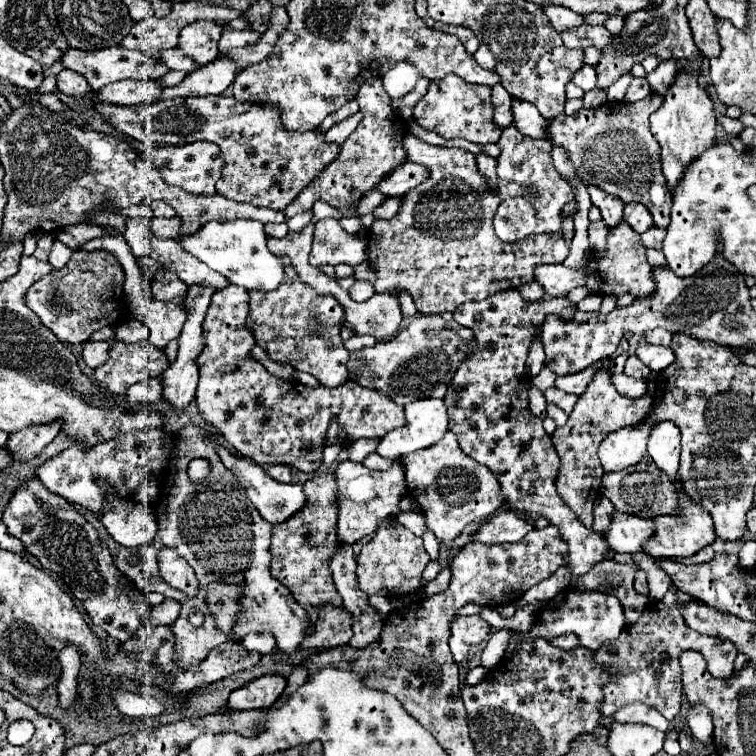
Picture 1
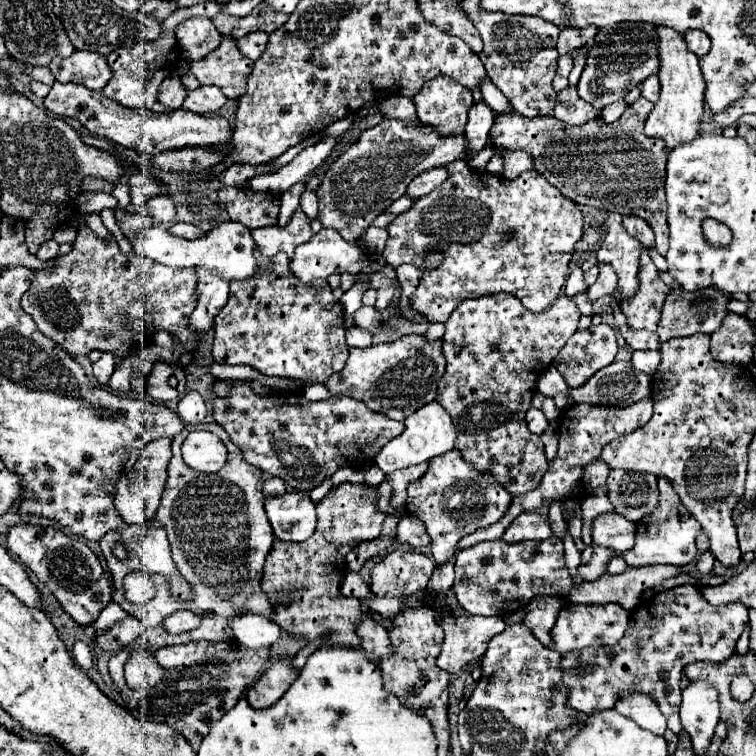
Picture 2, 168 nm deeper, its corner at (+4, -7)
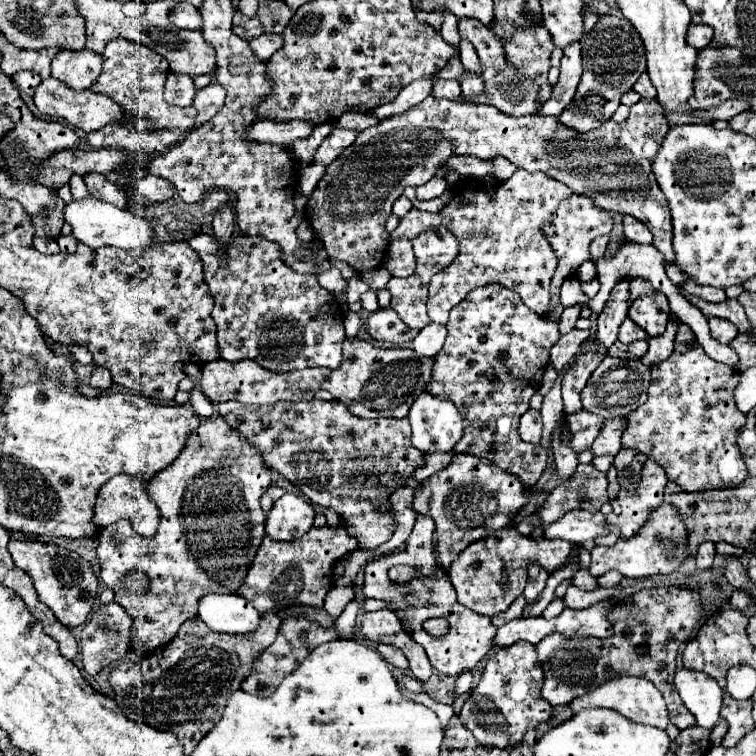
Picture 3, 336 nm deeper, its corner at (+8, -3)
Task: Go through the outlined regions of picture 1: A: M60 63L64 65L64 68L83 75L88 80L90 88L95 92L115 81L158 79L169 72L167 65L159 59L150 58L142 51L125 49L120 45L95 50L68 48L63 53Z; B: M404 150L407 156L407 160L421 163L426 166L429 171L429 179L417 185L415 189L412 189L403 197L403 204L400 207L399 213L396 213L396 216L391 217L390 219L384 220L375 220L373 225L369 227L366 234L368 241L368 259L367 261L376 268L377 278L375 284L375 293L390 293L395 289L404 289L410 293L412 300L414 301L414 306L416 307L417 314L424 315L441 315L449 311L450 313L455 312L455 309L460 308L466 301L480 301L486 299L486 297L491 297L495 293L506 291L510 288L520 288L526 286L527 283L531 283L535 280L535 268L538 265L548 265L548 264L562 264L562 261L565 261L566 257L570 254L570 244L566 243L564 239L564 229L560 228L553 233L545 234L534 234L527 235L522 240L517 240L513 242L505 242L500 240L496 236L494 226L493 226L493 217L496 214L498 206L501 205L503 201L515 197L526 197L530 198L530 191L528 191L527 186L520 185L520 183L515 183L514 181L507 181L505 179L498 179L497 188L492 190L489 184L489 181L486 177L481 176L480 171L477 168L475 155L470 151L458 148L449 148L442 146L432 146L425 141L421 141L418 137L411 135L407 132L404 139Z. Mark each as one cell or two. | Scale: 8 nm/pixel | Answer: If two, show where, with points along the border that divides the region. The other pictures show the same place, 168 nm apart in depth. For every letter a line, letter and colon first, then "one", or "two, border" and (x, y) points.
A: one
B: one

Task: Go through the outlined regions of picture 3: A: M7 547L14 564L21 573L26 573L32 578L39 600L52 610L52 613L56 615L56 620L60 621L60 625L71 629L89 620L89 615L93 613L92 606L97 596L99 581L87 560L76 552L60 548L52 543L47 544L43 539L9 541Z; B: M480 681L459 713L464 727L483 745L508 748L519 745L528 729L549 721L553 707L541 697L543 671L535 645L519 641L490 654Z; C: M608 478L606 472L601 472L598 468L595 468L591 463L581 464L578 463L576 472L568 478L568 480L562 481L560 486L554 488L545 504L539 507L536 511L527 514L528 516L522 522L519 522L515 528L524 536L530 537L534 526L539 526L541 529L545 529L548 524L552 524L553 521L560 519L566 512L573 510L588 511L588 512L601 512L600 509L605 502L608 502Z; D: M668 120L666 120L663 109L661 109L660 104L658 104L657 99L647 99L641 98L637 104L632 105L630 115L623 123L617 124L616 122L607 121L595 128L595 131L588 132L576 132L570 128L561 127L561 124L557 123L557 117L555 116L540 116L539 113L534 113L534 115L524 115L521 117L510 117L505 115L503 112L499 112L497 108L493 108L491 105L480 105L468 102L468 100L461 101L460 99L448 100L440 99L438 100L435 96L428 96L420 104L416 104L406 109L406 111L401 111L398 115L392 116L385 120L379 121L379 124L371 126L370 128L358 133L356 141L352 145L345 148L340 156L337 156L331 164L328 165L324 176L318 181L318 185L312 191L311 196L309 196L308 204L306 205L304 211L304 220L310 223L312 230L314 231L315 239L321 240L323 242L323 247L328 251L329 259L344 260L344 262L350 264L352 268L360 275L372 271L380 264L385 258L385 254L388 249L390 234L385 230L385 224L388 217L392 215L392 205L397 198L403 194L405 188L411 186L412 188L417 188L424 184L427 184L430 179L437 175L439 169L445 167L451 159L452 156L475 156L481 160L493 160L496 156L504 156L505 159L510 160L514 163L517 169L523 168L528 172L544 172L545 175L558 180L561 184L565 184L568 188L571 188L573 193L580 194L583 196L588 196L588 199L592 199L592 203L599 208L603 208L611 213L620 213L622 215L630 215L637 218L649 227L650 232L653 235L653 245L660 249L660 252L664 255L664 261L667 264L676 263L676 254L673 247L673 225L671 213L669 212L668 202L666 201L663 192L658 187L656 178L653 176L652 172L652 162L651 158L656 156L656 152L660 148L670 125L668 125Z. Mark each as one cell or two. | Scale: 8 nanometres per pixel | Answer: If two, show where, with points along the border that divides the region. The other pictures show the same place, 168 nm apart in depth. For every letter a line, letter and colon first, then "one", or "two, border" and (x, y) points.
A: one
B: one
C: one
D: one

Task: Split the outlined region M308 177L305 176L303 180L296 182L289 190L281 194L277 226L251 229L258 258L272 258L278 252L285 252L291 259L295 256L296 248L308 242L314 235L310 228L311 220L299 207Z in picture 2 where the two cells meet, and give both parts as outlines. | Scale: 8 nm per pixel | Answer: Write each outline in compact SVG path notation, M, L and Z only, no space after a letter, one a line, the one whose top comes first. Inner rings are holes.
M305 176L300 182L296 182L289 190L281 194L281 206L277 226L285 227L290 222L292 215L300 206L300 200L304 193L304 184L309 176Z
M298 207L285 227L271 226L251 229L258 258L272 258L278 252L285 252L291 259L295 256L296 248L308 242L314 235L310 228L310 221L306 213Z

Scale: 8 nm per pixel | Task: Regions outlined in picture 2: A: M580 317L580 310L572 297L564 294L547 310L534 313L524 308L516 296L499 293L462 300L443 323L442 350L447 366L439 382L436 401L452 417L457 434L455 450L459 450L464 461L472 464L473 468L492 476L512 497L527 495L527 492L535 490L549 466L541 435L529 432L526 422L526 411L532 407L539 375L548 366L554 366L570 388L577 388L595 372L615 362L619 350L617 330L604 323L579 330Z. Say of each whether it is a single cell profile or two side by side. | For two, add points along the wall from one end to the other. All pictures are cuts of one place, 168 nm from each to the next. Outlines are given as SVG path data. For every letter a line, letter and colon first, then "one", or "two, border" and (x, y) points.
A: two, border (578, 330), (559, 349), (551, 360), (551, 364)

